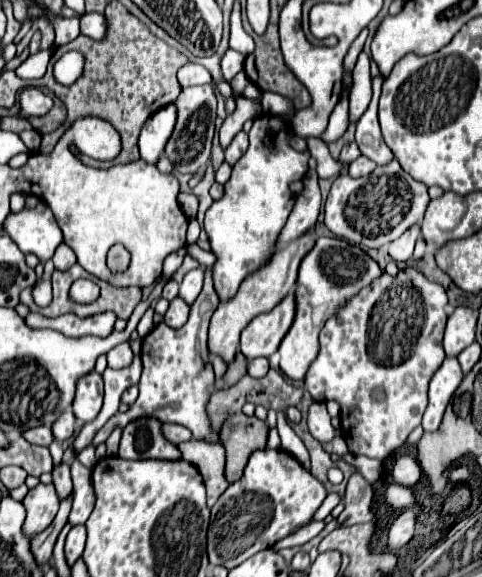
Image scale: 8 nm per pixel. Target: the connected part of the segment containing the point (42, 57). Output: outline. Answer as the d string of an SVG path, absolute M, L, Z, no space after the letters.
M38 51L34 55L30 55L18 69L16 69L16 75L20 79L38 79L46 73L46 67L48 67L48 61L52 57L52 51Z

